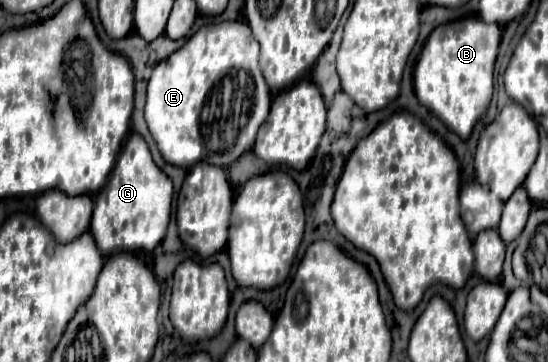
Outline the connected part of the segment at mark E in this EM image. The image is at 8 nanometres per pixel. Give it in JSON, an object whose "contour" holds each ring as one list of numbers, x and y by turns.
{"contour":[[224,21,198,29,170,59,154,67,148,83,146,123,158,145,162,159,174,167,188,169,194,163,206,161,218,167,232,165,244,151,254,145,258,127,270,111,270,89,258,67,258,41,242,21]]}

